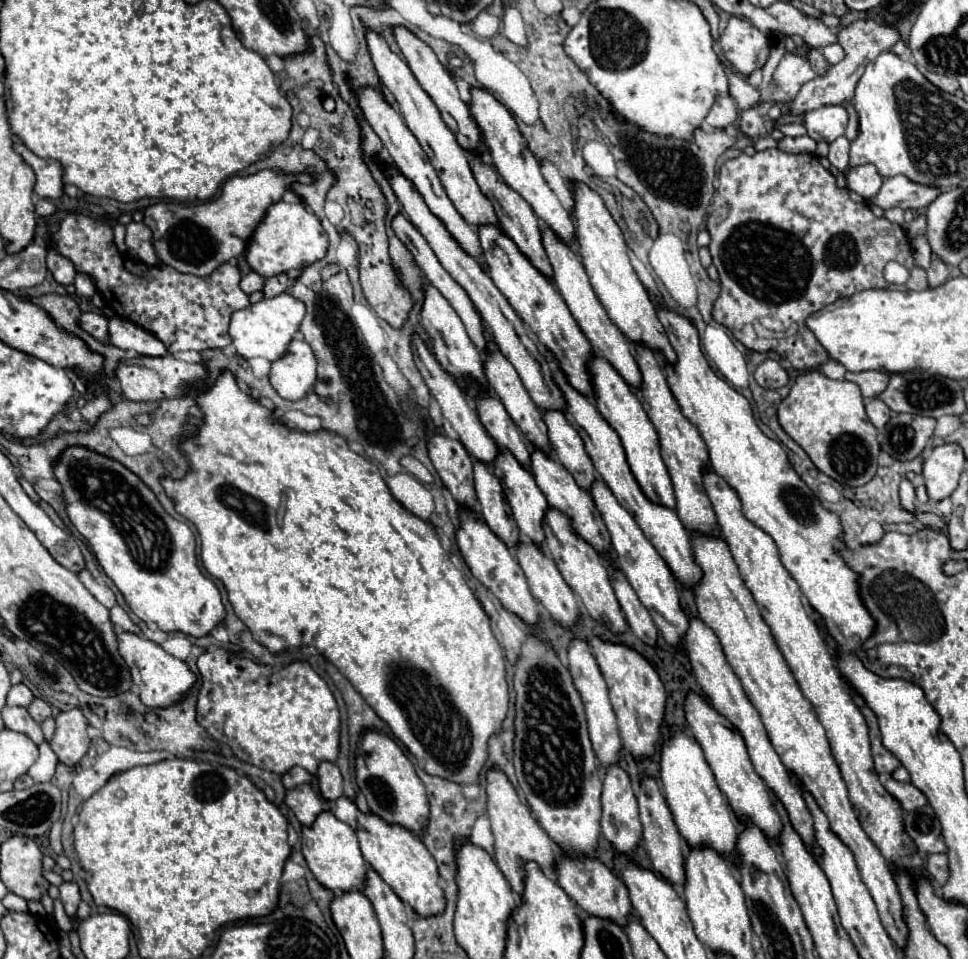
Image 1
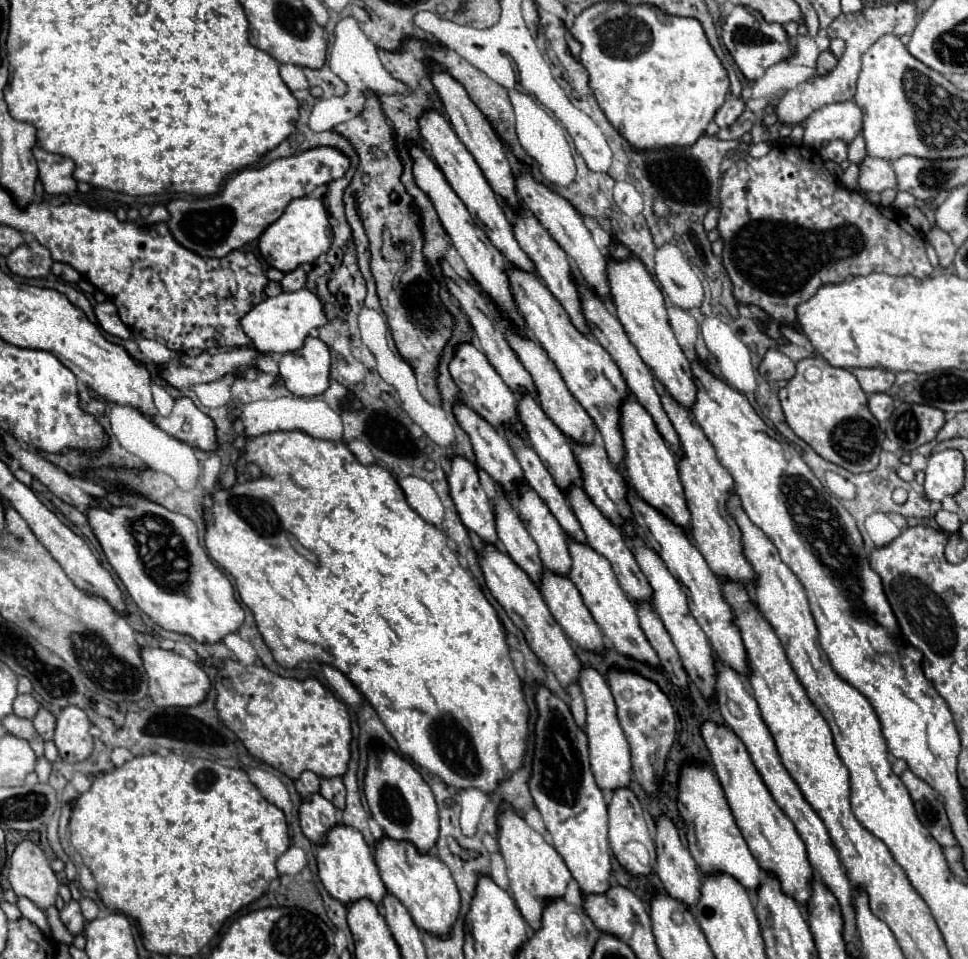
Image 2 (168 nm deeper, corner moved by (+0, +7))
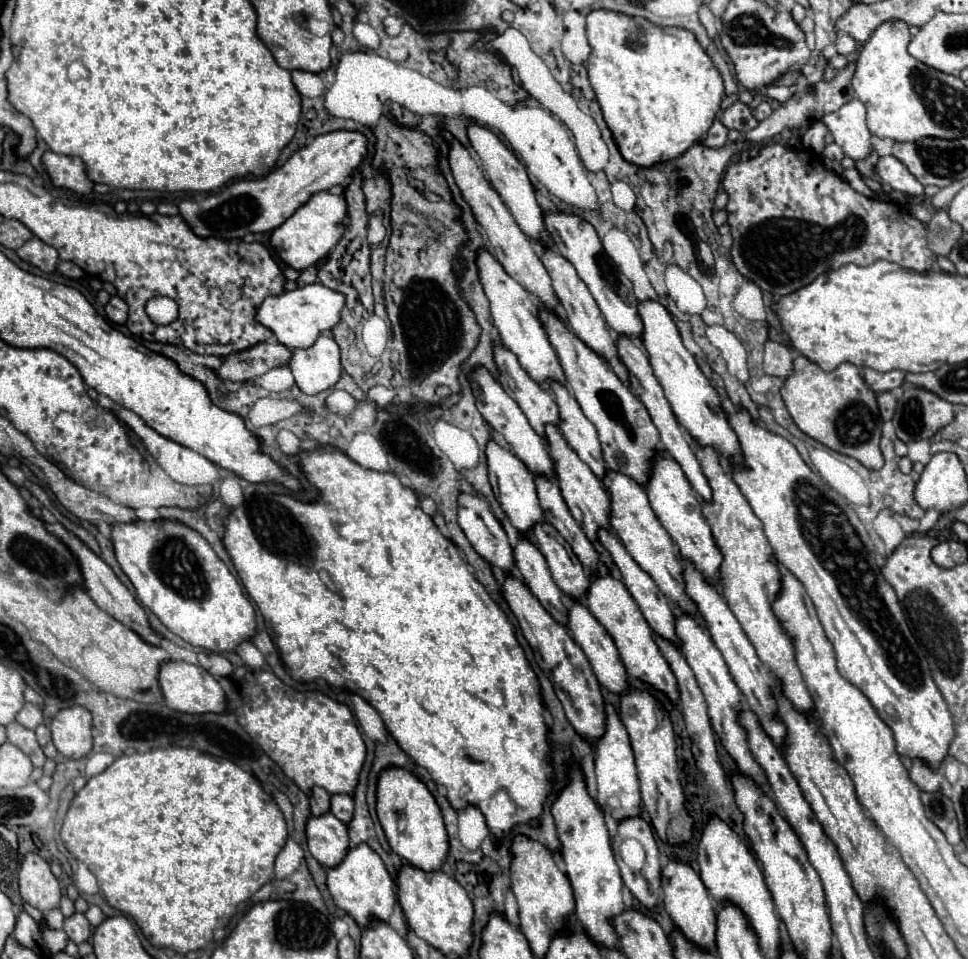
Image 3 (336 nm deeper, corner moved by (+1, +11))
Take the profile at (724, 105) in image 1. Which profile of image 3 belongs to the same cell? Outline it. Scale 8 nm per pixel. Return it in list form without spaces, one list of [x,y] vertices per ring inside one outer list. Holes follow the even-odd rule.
[[[734,102],[726,112],[720,112],[718,120],[726,128],[734,128],[738,132],[748,132],[750,128],[754,128],[758,124],[758,120],[752,116],[750,106],[742,104],[742,102]]]

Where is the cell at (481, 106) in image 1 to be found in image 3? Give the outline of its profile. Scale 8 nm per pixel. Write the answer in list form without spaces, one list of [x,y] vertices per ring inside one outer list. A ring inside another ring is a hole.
[[[546,212],[544,214],[544,222],[546,228],[552,234],[552,242],[554,242],[554,250],[564,256],[568,262],[572,262],[572,266],[576,268],[580,280],[588,286],[590,294],[594,296],[598,308],[602,310],[606,324],[620,336],[642,336],[644,332],[644,324],[642,318],[638,316],[638,298],[634,296],[634,288],[632,282],[616,268],[616,264],[608,258],[608,254],[602,248],[602,242],[594,230],[592,224],[588,224],[586,220],[574,216],[574,214],[552,214]]]

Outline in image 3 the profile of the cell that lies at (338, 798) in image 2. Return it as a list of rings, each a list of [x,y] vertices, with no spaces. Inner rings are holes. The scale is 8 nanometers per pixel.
[[[336,794],[332,796],[332,806],[330,806],[330,812],[344,824],[348,824],[354,816],[354,800],[346,794]]]

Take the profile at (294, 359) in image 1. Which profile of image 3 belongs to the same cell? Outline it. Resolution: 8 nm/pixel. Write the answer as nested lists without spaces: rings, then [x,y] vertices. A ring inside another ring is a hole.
[[[318,336],[314,346],[294,350],[290,370],[296,378],[298,388],[304,394],[318,394],[332,388],[344,374],[340,366],[340,348],[334,338]]]

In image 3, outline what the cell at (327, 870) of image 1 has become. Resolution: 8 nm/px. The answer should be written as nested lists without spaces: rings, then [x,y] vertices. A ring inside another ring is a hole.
[[[360,844],[356,848],[350,848],[342,864],[336,868],[328,868],[328,890],[334,898],[334,904],[342,908],[350,918],[366,928],[370,922],[388,922],[390,914],[394,912],[396,904],[396,890],[394,890],[394,880],[388,874],[382,858],[366,844]]]

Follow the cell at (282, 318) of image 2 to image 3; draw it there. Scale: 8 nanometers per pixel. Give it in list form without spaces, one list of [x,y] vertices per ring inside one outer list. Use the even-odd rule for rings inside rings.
[[[316,282],[304,288],[296,288],[292,292],[284,292],[282,296],[268,296],[262,302],[256,318],[260,324],[270,328],[276,334],[276,338],[282,344],[286,344],[290,350],[310,348],[322,332],[332,330],[340,322],[340,312],[344,306],[346,306],[346,296],[342,292],[336,292]]]

